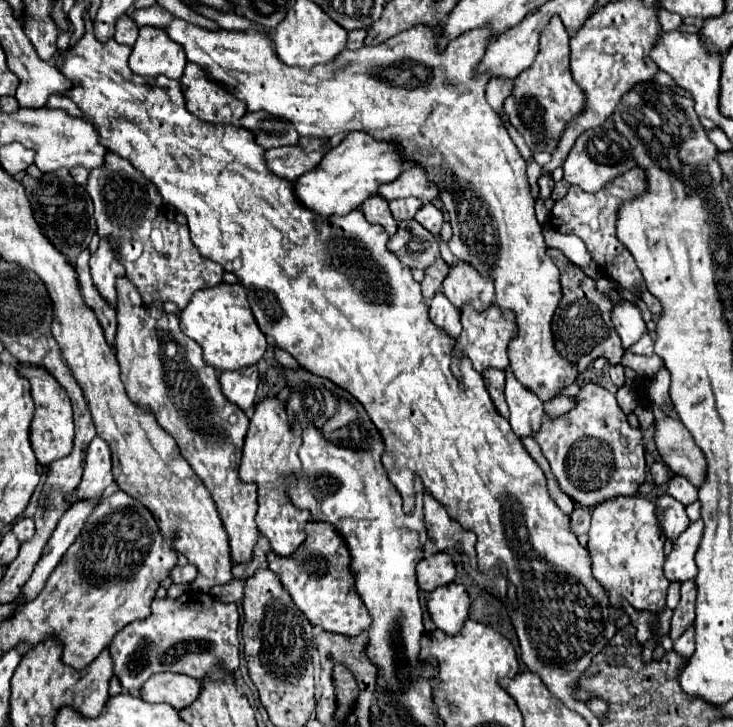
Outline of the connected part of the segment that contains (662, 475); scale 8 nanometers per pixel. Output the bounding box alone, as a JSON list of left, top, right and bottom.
[650,462,668,484]

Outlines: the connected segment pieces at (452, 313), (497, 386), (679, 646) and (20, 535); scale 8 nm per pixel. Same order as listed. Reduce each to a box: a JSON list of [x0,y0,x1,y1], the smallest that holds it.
[[430,292,462,338],[482,368,508,418],[674,624,694,660],[12,518,36,544]]

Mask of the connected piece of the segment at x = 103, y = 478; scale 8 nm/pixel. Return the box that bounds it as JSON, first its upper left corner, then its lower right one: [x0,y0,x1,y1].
[78,436,112,500]

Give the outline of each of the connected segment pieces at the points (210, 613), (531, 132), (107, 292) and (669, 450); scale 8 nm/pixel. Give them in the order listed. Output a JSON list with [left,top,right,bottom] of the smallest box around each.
[[110,592,240,692],[504,16,586,154],[90,238,124,304],[654,418,706,488]]

